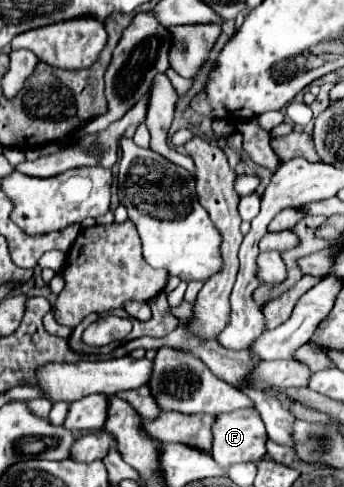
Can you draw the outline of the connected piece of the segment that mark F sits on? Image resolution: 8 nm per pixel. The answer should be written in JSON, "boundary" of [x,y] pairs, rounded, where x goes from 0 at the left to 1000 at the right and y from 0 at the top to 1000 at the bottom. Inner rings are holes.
{"boundary":[[[692,840],[669,848],[628,852],[628,864],[616,873],[616,938],[640,959],[669,959],[680,951],[703,947],[750,947],[773,934],[773,881],[756,860],[756,848],[744,840]]]}

